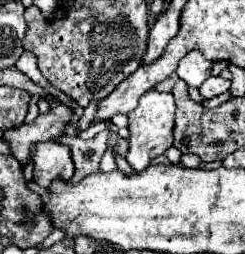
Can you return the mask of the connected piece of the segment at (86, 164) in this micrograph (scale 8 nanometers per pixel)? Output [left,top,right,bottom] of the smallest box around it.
[53,130,111,184]

